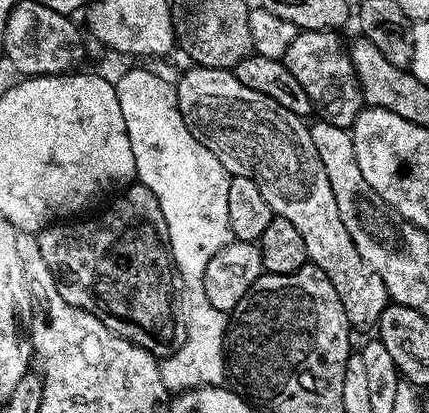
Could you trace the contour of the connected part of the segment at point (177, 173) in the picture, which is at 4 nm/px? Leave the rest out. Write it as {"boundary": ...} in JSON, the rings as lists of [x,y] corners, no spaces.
{"boundary":[[[131,68],[120,80],[114,81],[117,90],[117,102],[121,102],[121,115],[125,118],[125,130],[129,130],[129,146],[133,146],[135,174],[138,183],[143,184],[153,194],[157,194],[157,202],[161,202],[161,214],[167,227],[167,243],[171,249],[171,259],[178,279],[187,287],[187,296],[191,299],[191,309],[186,309],[187,333],[181,350],[171,356],[159,360],[161,382],[168,393],[187,392],[190,388],[214,388],[224,383],[228,375],[225,359],[225,341],[227,338],[228,313],[217,310],[209,302],[203,289],[205,266],[209,258],[217,254],[225,245],[232,243],[233,237],[229,226],[229,182],[231,176],[217,162],[213,153],[199,141],[185,126],[185,118],[181,118],[181,110],[177,106],[175,84],[165,77],[150,72],[147,68]]]}

